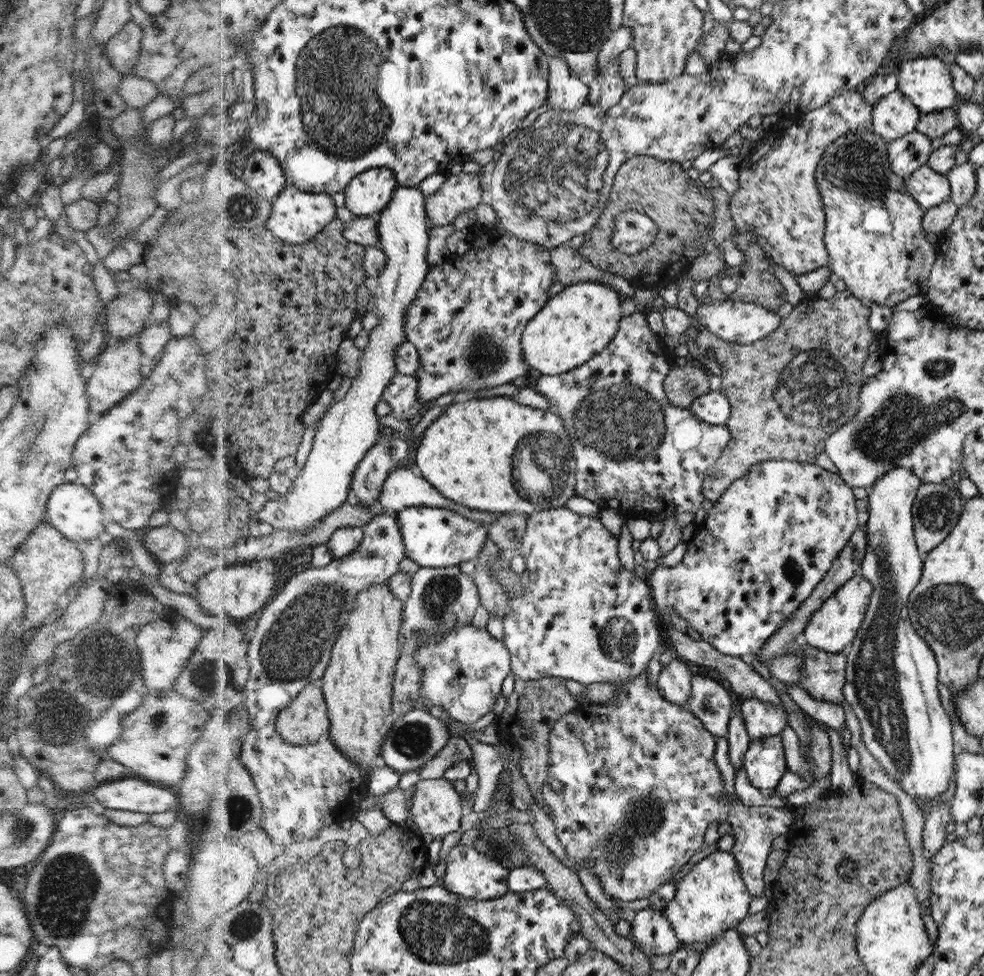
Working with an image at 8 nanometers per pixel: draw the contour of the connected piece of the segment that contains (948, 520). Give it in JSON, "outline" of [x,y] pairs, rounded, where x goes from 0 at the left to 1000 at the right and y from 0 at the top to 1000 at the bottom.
{"outline":[[[959,495],[938,496],[935,499],[933,510],[930,512],[930,556],[934,561],[936,570],[941,570],[949,559],[953,559],[957,553],[961,552],[963,545],[971,541],[976,527],[979,527],[981,512],[972,500],[963,500]]]}

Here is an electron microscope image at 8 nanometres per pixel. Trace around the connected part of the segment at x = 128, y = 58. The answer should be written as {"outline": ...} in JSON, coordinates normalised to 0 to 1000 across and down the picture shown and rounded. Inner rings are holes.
{"outline":[[[132,20],[107,45],[109,58],[122,76],[129,77],[137,74],[137,68],[143,54],[144,38],[145,33],[142,27]]]}

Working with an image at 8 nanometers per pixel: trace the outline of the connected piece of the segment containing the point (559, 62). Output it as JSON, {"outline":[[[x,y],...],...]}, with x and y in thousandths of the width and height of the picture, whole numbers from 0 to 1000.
{"outline":[[[568,57],[560,59],[560,73],[557,82],[560,98],[557,107],[563,113],[584,113],[592,108],[599,97],[599,89],[578,71],[577,65]]]}

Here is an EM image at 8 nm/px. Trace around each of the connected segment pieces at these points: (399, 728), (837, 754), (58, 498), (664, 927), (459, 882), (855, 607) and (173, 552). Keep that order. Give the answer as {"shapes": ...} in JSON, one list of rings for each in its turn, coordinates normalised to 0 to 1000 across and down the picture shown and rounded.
{"shapes":[[[[422,726],[411,735],[405,735],[401,741],[401,746],[394,751],[388,775],[393,784],[402,788],[402,791],[407,793],[413,793],[419,789],[427,790],[455,764],[462,752],[463,749],[454,744],[447,736],[439,734],[433,727]]],[[[833,742],[833,746],[841,751],[846,764],[845,808],[851,808],[857,813],[861,811],[868,804],[870,798],[863,787],[861,766],[858,765],[855,754],[851,749],[838,742]]],[[[79,493],[69,494],[58,498],[52,505],[47,520],[50,535],[65,548],[65,551],[75,555],[79,553],[89,554],[100,550],[105,552],[110,530],[89,500]]],[[[657,930],[640,939],[642,965],[658,981],[685,976],[694,970],[682,944],[673,934]]],[[[465,865],[459,870],[455,879],[451,907],[459,914],[467,916],[472,920],[500,922],[507,921],[517,913],[516,900],[519,890],[486,873],[481,867]]],[[[877,590],[866,591],[864,594],[861,594],[824,631],[819,645],[816,647],[820,659],[827,664],[835,664],[839,668],[859,668],[864,660],[868,658],[869,652],[876,642],[887,607],[888,599]]],[[[173,536],[163,540],[150,541],[148,546],[148,561],[157,570],[163,572],[163,576],[171,578],[181,570],[187,570],[191,559],[191,551],[187,546],[181,544]]]]}

